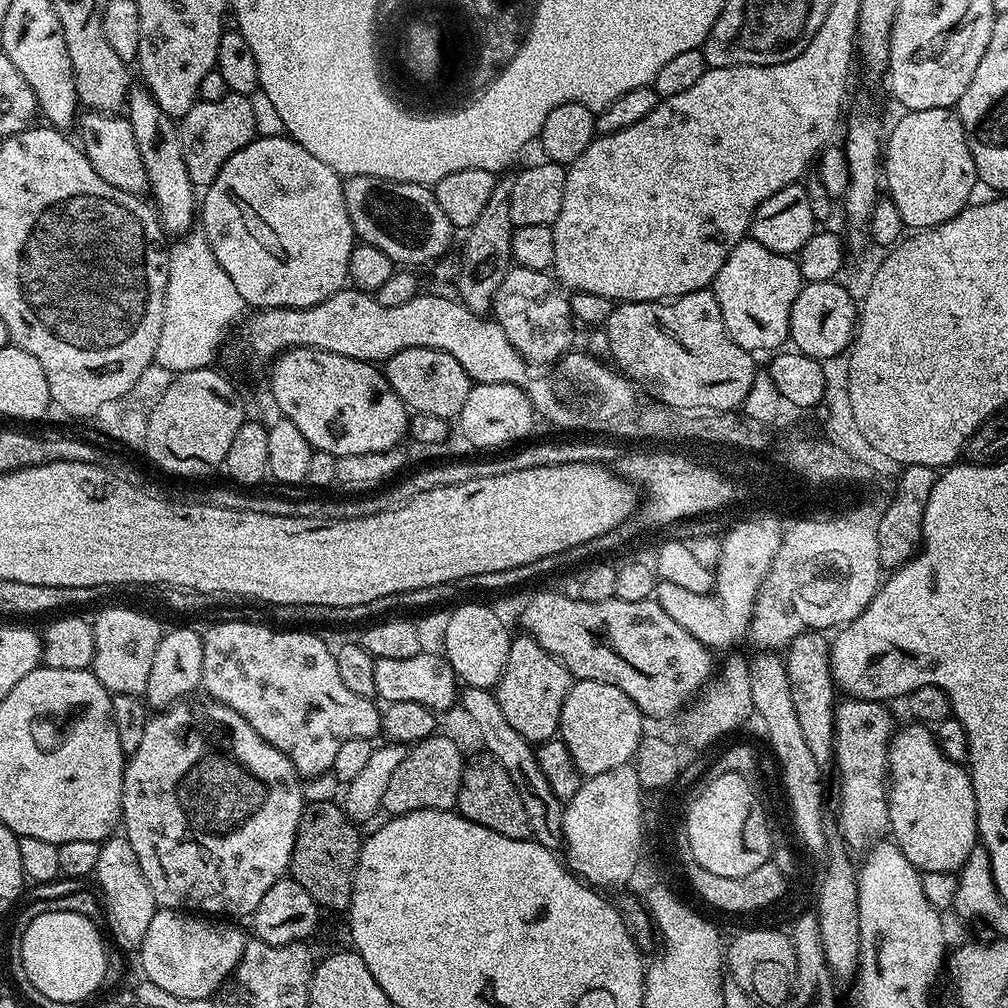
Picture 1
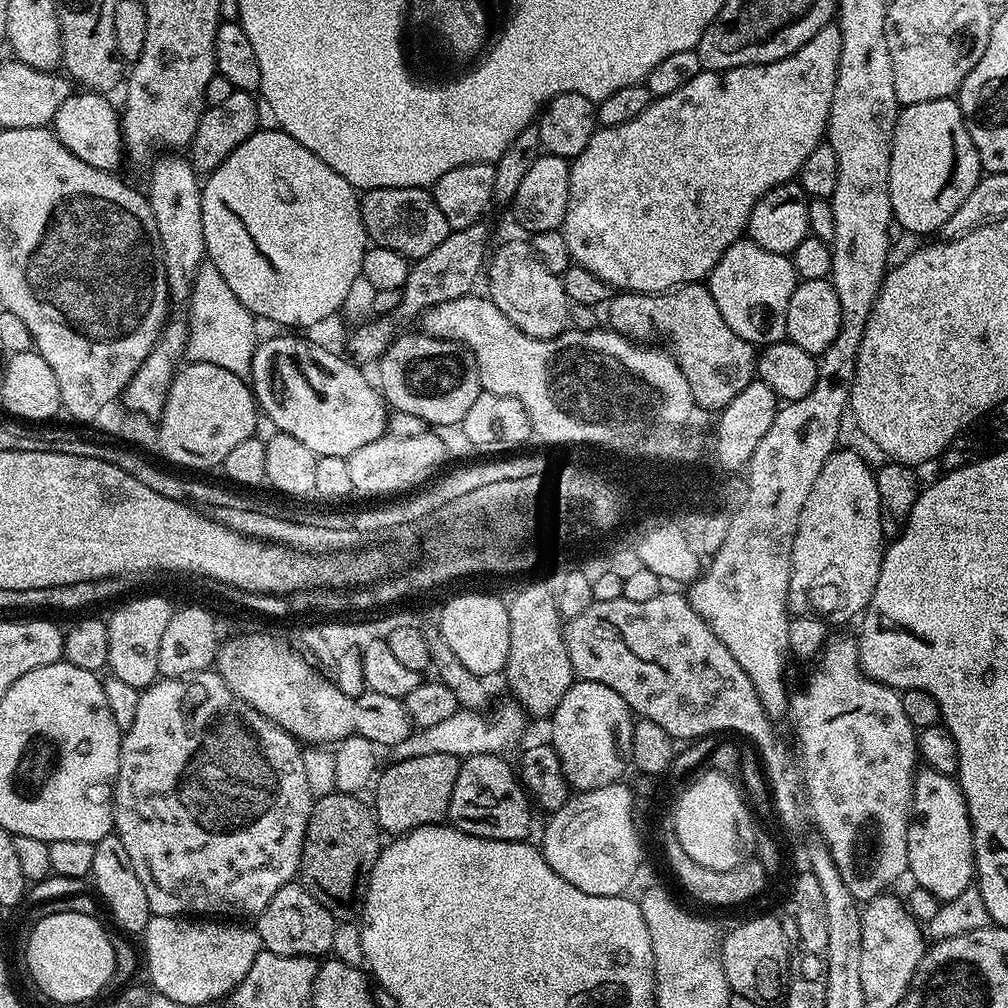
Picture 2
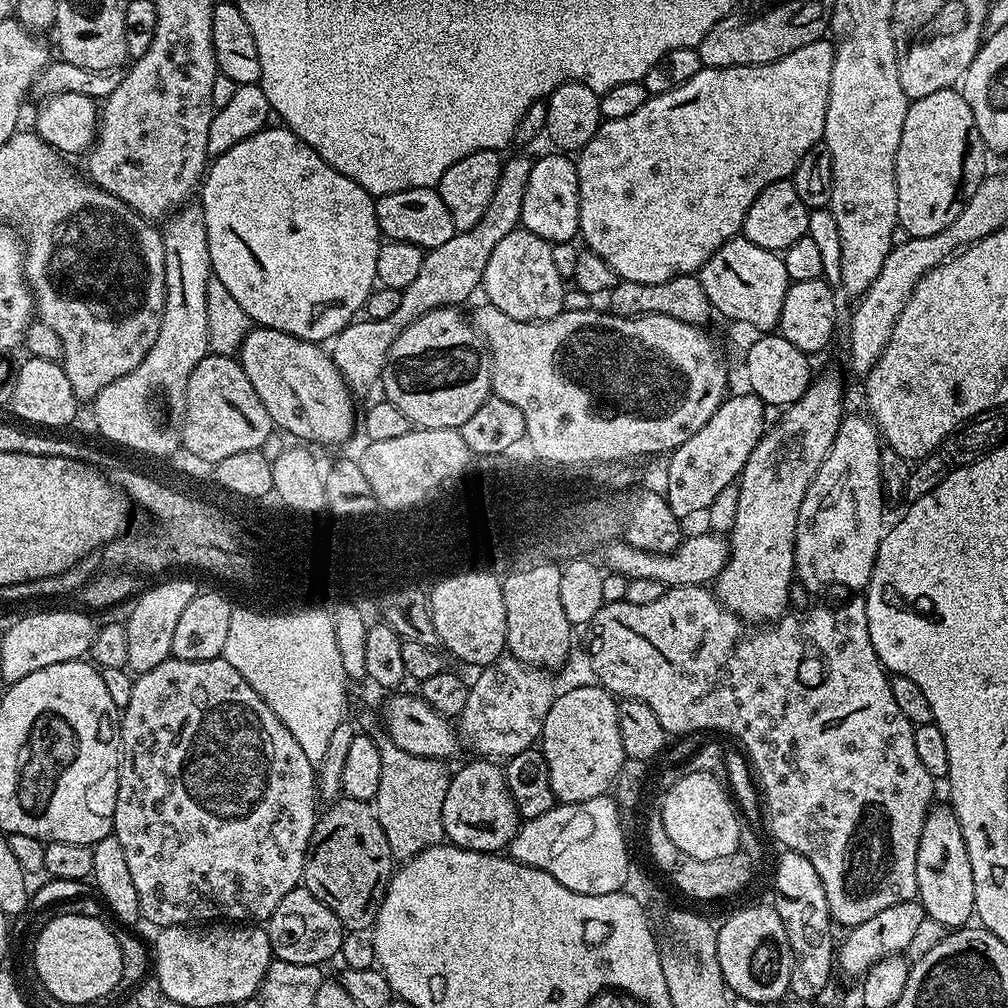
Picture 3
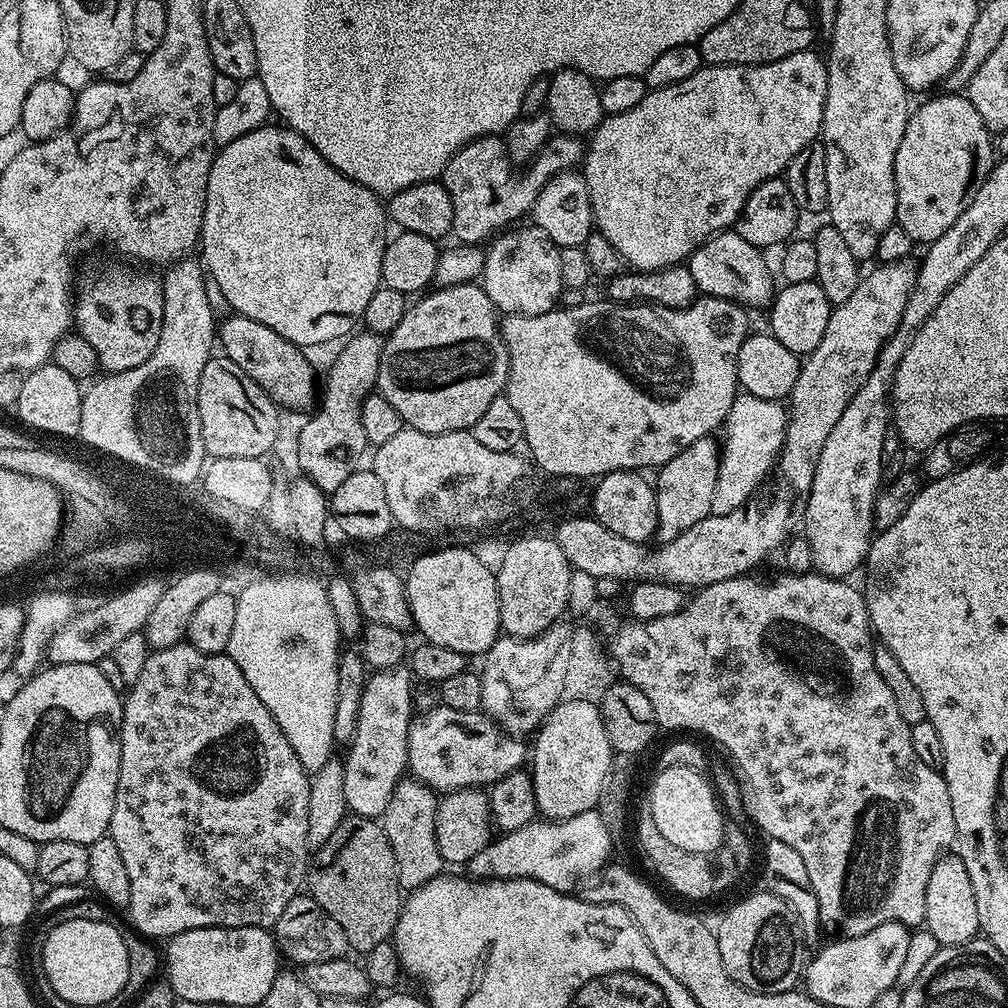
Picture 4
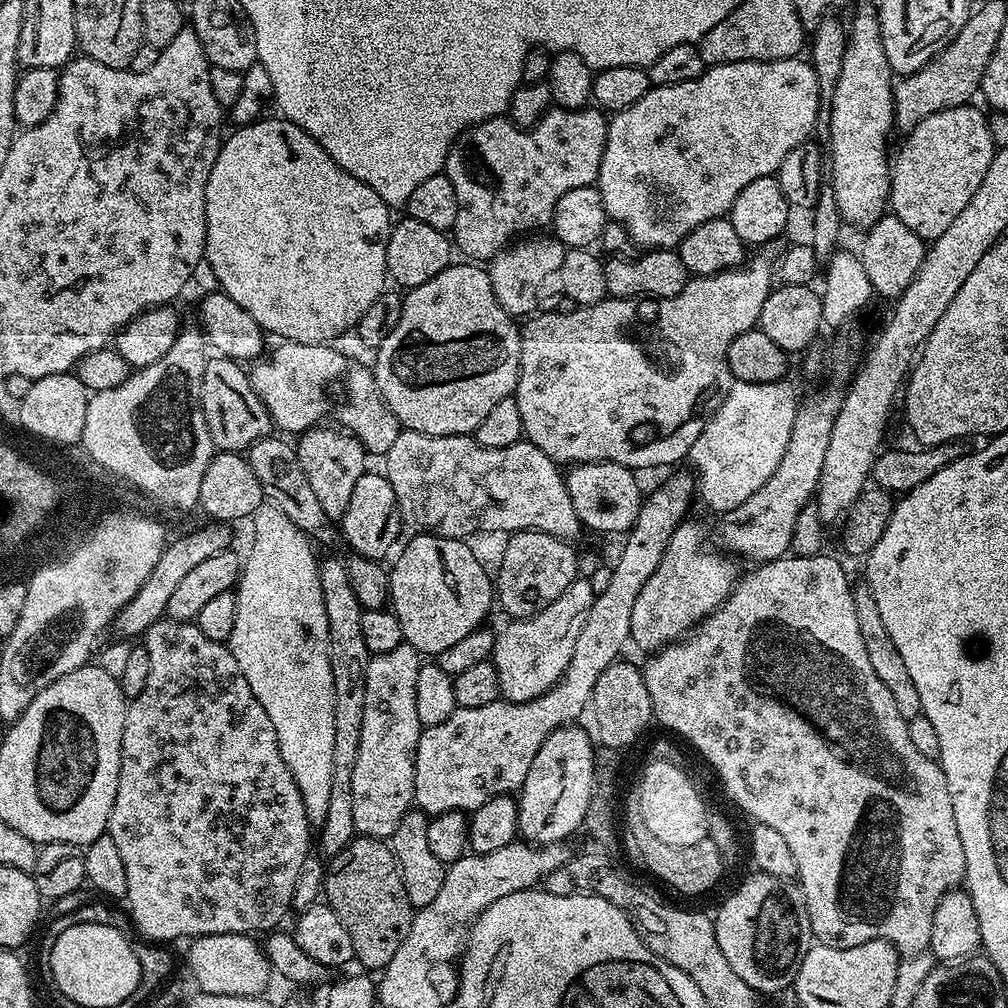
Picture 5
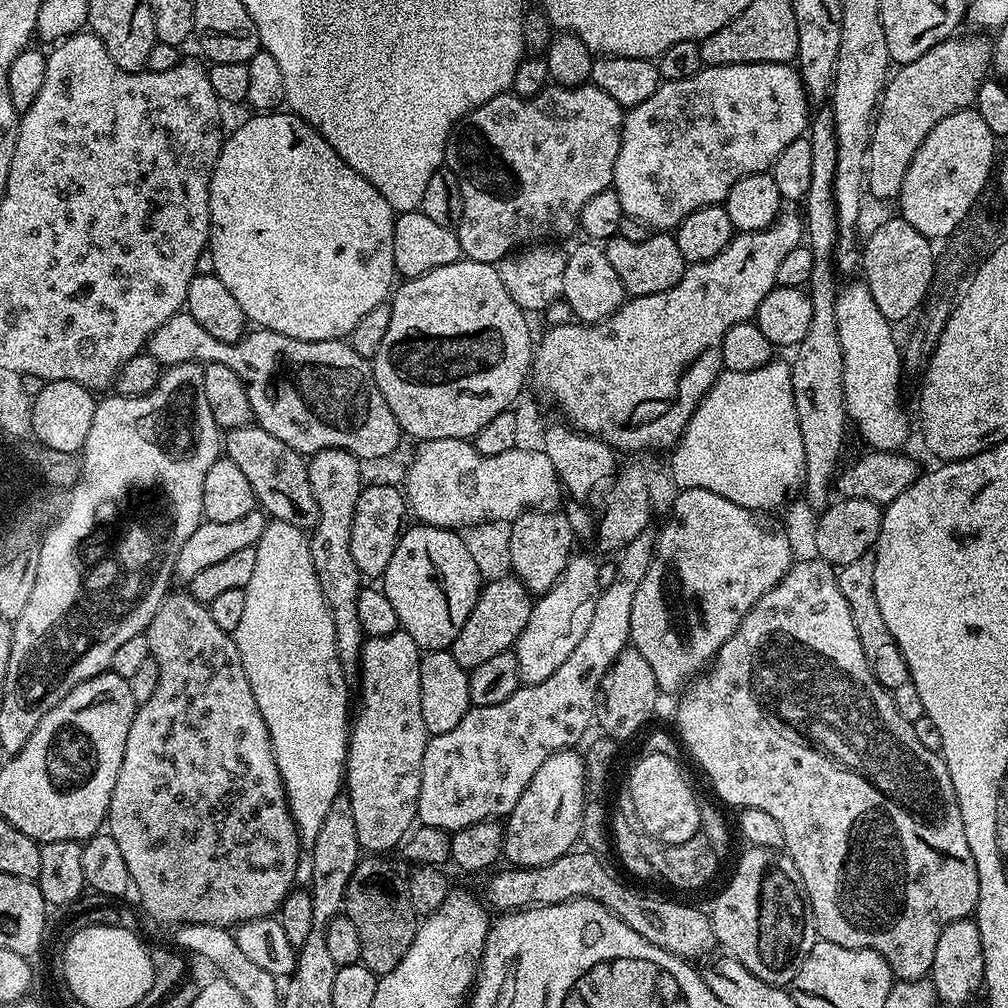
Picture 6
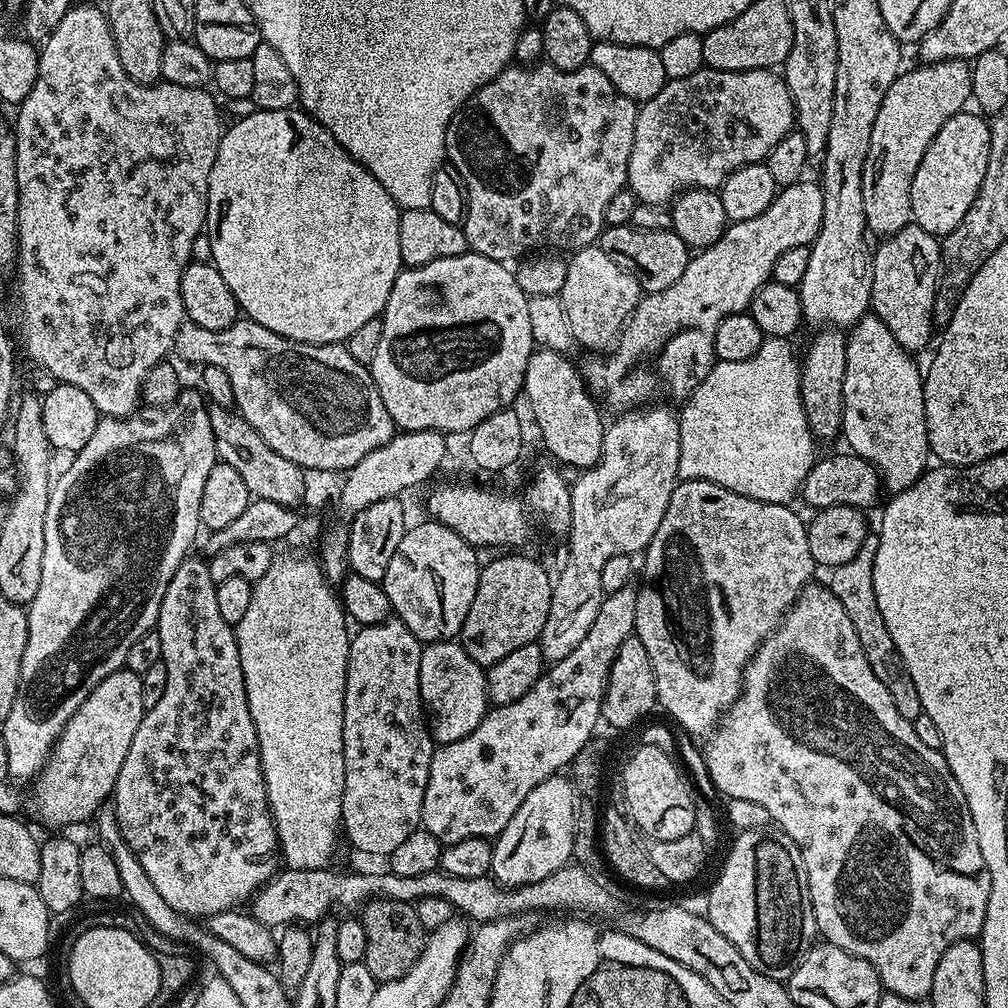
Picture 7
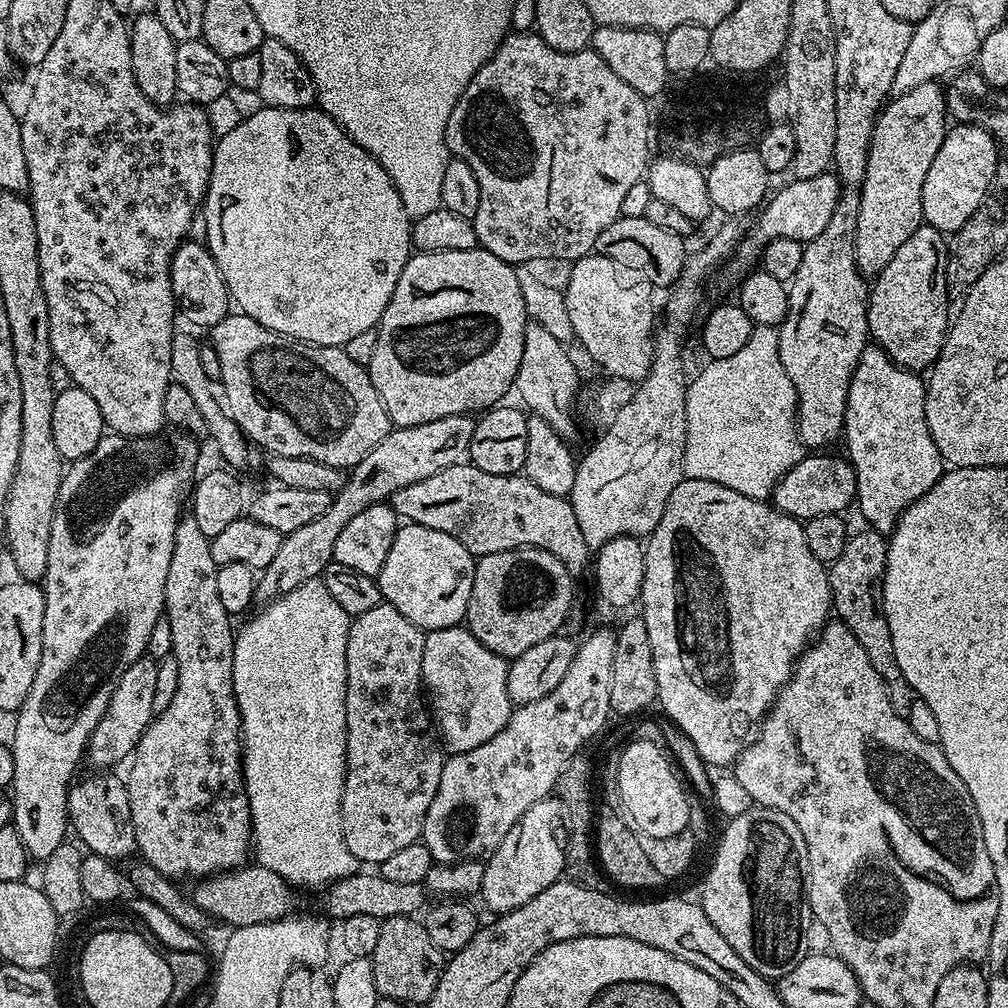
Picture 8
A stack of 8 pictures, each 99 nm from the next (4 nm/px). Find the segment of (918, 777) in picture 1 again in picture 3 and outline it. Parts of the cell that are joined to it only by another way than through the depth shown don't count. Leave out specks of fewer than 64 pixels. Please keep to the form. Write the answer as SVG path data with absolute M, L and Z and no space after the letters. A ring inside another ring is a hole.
M936 806L929 811L918 844L916 873L916 894L927 919L942 922L946 930L963 928L973 919L976 907L974 870L970 866L970 854L966 854L966 838L962 838L960 823L951 807Z

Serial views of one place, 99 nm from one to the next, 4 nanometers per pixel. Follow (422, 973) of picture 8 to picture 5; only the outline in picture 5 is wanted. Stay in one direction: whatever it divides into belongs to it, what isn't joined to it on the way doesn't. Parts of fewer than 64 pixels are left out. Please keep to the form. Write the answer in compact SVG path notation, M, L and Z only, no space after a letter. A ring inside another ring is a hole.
M357 835L341 852L327 861L322 896L328 907L334 910L334 914L338 914L342 926L346 926L353 957L357 961L361 960L366 967L376 970L382 970L388 965L398 946L402 946L402 938L406 938L414 915L410 898L406 898L400 868L396 865L396 855L391 847L375 836Z

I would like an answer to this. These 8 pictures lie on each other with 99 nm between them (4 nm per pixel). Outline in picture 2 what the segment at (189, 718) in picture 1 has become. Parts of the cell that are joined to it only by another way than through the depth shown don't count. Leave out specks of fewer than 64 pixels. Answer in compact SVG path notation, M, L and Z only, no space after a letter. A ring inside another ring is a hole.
M215 670L193 672L191 676L183 678L160 678L140 692L134 724L123 733L120 742L120 768L114 781L114 832L122 838L122 846L126 846L130 862L134 862L134 874L138 874L138 882L142 882L146 890L146 902L150 902L153 916L191 914L196 918L259 917L260 912L266 910L270 898L274 898L282 886L297 879L313 801L310 782L306 782L304 752L296 737L242 702L242 698L236 696L236 691Z

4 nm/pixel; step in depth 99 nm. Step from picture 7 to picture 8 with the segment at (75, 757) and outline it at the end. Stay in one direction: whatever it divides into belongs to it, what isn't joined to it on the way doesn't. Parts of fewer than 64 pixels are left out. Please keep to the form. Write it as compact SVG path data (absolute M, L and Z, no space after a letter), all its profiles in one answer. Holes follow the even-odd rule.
M145 654L135 660L122 674L122 678L112 687L112 697L106 706L98 726L94 726L88 740L86 760L96 770L108 770L119 760L127 761L136 751L136 744L148 729L154 715L154 685L158 675L158 663Z

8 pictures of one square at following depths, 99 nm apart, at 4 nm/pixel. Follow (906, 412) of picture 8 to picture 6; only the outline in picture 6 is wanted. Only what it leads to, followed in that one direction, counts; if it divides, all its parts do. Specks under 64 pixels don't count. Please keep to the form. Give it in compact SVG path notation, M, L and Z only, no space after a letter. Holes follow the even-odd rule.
M848 284L836 293L838 339L842 341L844 363L844 408L848 419L860 431L869 449L898 452L908 440L908 416L900 401L902 348L892 337L893 321L878 310L868 285Z

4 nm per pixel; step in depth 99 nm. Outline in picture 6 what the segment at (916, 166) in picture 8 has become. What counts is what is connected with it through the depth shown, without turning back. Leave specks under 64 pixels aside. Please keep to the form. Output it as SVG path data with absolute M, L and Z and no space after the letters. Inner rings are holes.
M957 35L943 40L938 46L926 50L922 58L899 65L889 75L874 117L872 140L868 144L866 188L871 195L873 192L880 200L899 197L906 170L910 170L918 146L926 142L926 134L930 134L942 118L950 118L950 114L975 105L982 82L990 76L994 44L984 37L987 35L972 35L976 36Z

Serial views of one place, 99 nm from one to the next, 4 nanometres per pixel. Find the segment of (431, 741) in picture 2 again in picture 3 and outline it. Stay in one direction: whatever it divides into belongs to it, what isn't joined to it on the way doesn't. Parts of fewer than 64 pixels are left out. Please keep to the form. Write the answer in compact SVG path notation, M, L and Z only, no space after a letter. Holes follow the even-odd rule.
M511 654L479 669L480 677L471 681L466 710L458 717L458 732L468 739L473 753L484 758L507 758L533 747L542 734L546 714L556 700L558 687L543 668L523 664Z

